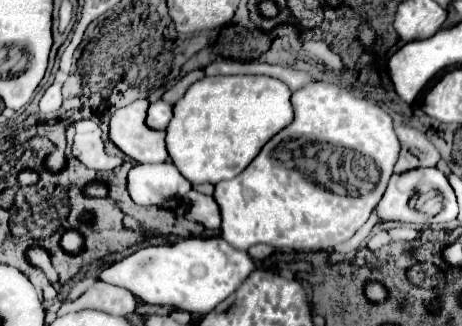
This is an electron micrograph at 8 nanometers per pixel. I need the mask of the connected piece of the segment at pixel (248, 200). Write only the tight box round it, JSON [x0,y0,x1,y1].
[213,81,399,251]

